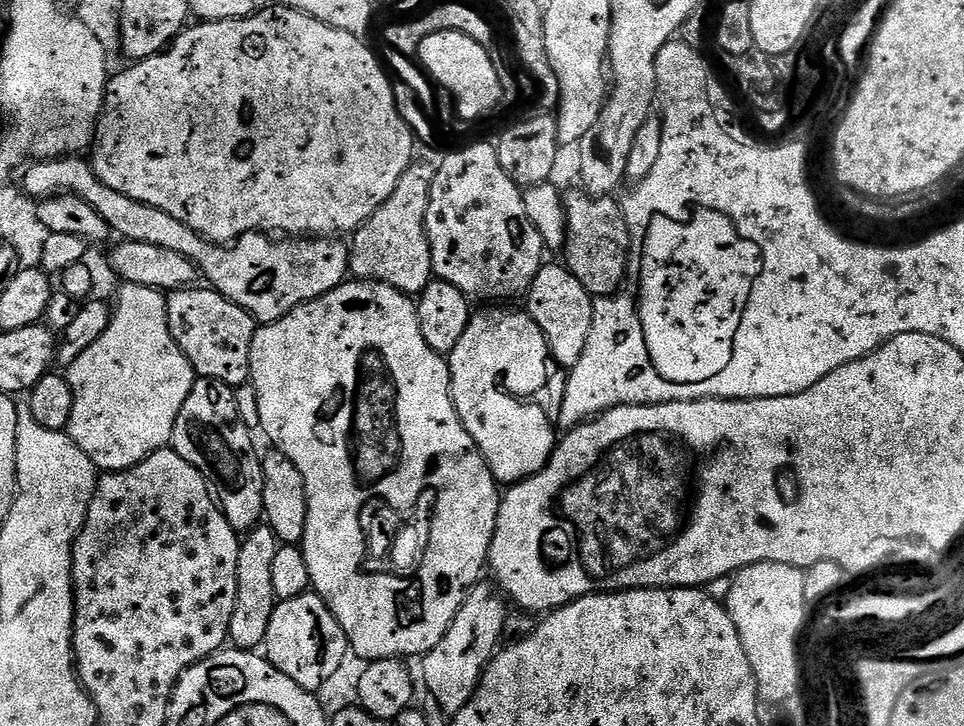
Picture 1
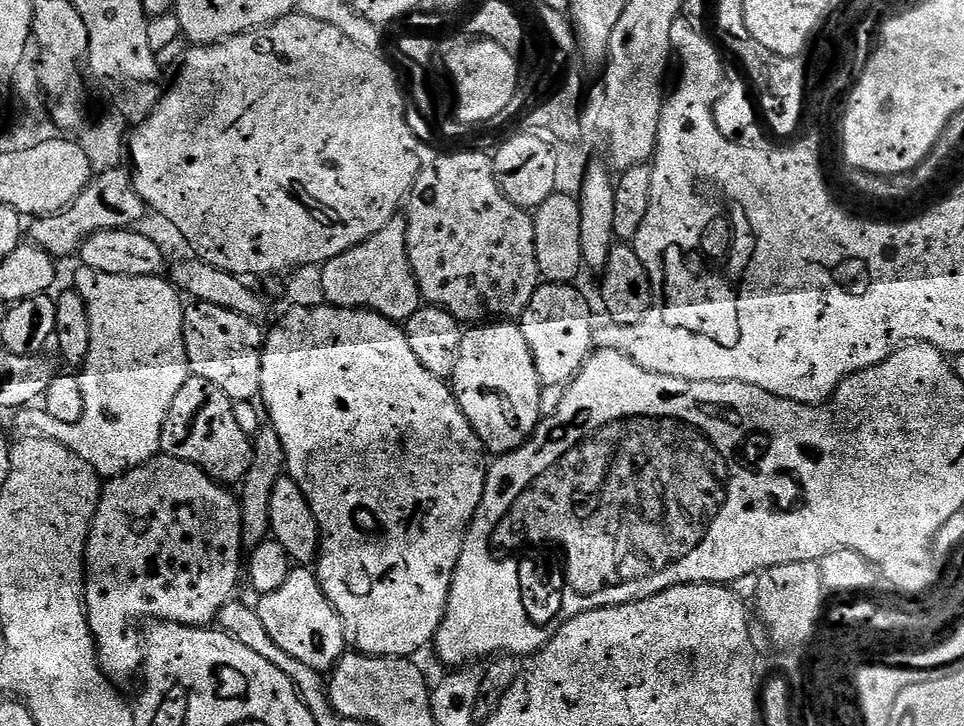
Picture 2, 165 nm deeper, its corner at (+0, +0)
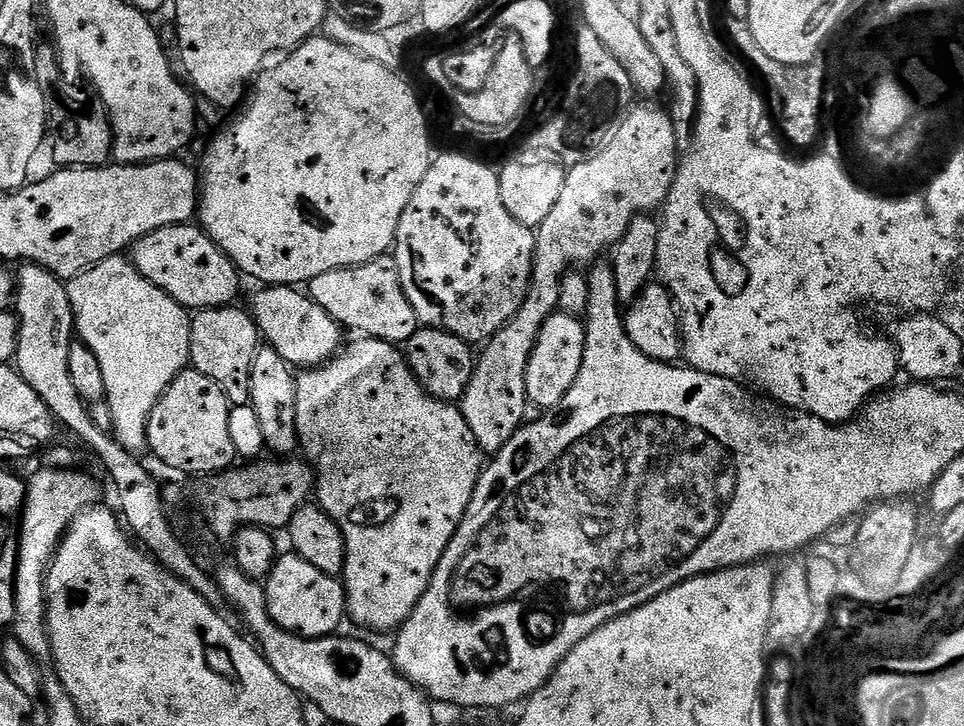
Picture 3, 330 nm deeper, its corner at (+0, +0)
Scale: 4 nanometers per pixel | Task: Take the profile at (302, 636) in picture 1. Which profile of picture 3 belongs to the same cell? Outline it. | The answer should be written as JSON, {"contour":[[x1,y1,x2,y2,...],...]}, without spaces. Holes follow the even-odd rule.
{"contour":[[288,550,286,554,277,555,266,583,266,606,270,618,278,626,294,634,304,636,307,640,331,636,341,631,340,623,346,620,346,597,343,583,330,574,322,574,318,566,310,566,306,558]]}

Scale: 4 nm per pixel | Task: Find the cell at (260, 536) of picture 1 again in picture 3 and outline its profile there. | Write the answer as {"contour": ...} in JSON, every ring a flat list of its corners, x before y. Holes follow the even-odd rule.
{"contour":[[267,346,257,347,254,362,250,366,248,399,254,414,258,414,265,449,280,458,291,457,298,448,296,439,296,378,297,373,292,365,286,362,286,358,282,358,282,354,278,354,278,350]]}

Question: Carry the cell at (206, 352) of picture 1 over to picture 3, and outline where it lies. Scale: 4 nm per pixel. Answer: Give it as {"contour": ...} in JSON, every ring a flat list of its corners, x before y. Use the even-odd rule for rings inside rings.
{"contour":[[237,306,222,308,202,308,192,316,190,330,190,364,195,371,206,374,226,394,229,405,239,406,249,403,250,366,262,337,255,320,247,311]]}

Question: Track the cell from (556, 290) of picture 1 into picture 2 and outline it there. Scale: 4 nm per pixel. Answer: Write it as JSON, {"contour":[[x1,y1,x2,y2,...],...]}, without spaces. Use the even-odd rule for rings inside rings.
{"contour":[[541,283,530,298,530,306,518,323,534,354,534,366,544,386,564,386,576,379,584,363,594,351,592,345,592,308,588,300,572,284]]}

